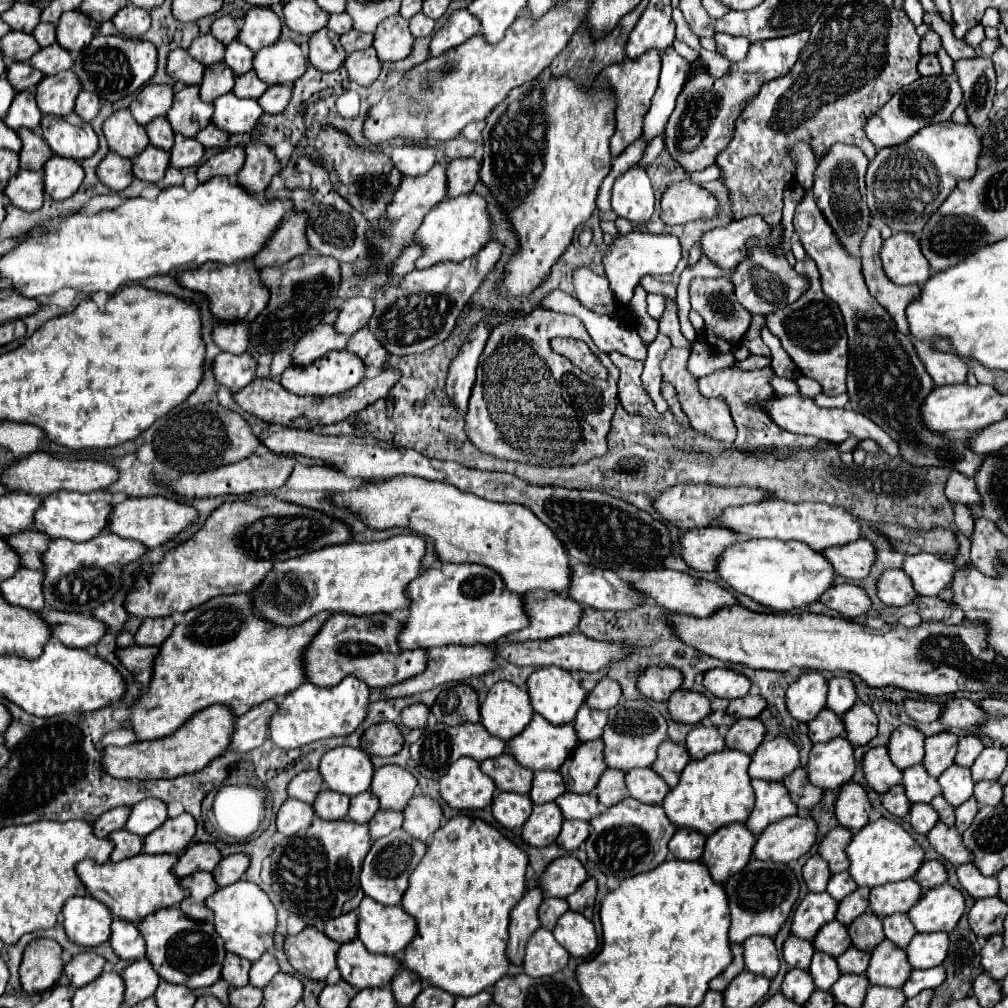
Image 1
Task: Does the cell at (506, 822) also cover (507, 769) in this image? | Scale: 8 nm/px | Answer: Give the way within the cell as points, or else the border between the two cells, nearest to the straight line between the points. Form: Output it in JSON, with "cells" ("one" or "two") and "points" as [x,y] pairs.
{"cells":"two","points":[[497,792],[505,791],[514,792],[515,794],[528,794]]}

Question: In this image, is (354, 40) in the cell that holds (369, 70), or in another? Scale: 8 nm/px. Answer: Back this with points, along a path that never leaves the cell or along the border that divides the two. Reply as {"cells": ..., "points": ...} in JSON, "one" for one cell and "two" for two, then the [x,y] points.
{"cells":"two","points":[[348,55],[351,54],[351,52],[356,52],[359,50],[364,50],[365,48],[372,47]]}

